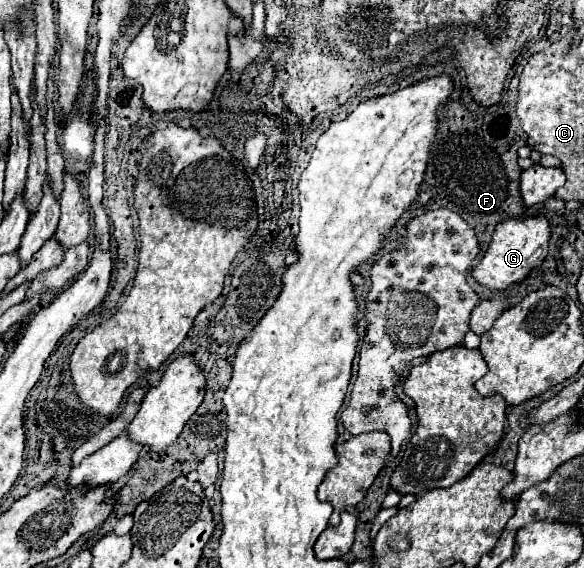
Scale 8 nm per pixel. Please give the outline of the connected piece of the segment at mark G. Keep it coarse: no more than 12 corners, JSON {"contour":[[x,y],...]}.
{"contour":[[546,217],[504,219],[472,277],[506,291],[548,255]]}

